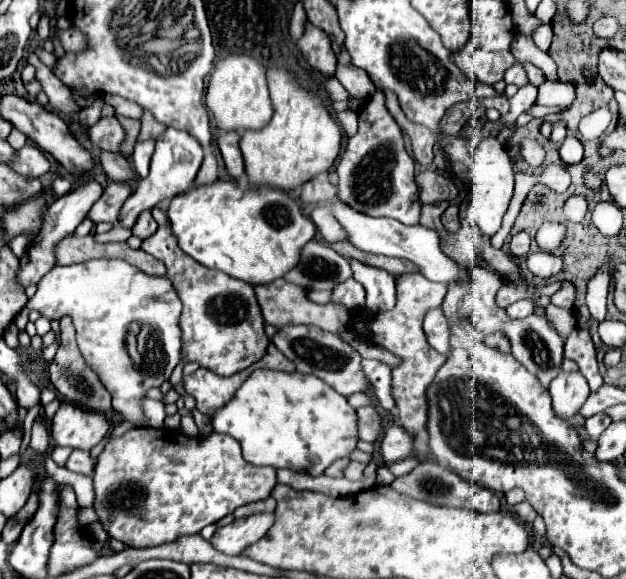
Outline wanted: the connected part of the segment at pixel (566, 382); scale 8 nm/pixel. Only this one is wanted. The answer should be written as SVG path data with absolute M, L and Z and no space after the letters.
M561 373L549 387L553 411L561 419L573 419L589 397L589 385L581 373Z

